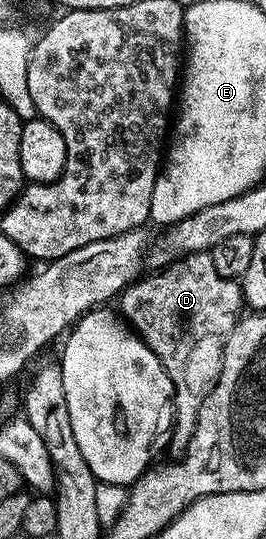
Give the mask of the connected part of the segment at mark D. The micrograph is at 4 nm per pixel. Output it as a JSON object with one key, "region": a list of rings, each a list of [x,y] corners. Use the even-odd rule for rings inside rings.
{"region":[[[209,252],[187,254],[150,273],[154,274],[139,277],[122,291],[120,314],[152,348],[174,385],[174,429],[170,432],[168,454],[178,460],[192,440],[202,402],[220,376],[226,341],[244,310],[242,287],[235,279],[216,272]]]}

